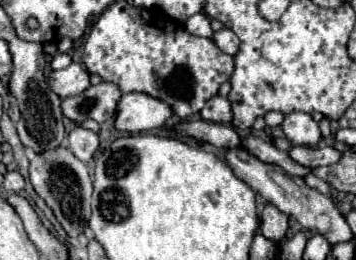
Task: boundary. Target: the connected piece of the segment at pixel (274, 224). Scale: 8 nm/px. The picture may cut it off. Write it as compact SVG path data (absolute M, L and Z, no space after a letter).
M267 203L263 213L261 213L261 235L269 241L283 241L287 237L287 229L289 229L289 217L285 213L281 213L275 205Z

